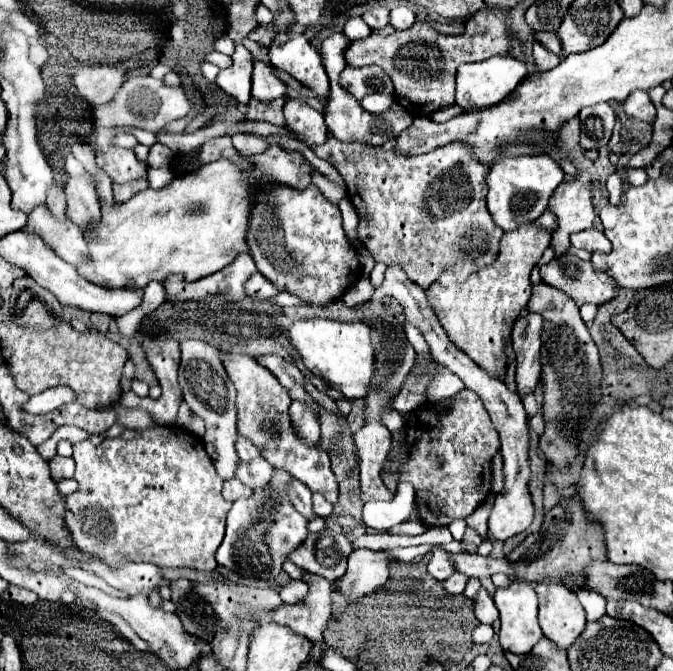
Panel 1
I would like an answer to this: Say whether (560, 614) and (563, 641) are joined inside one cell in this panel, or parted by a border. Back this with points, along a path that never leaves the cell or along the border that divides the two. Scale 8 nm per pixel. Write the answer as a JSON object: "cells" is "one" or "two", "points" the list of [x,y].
{"cells":"one","points":[[560,637]]}

